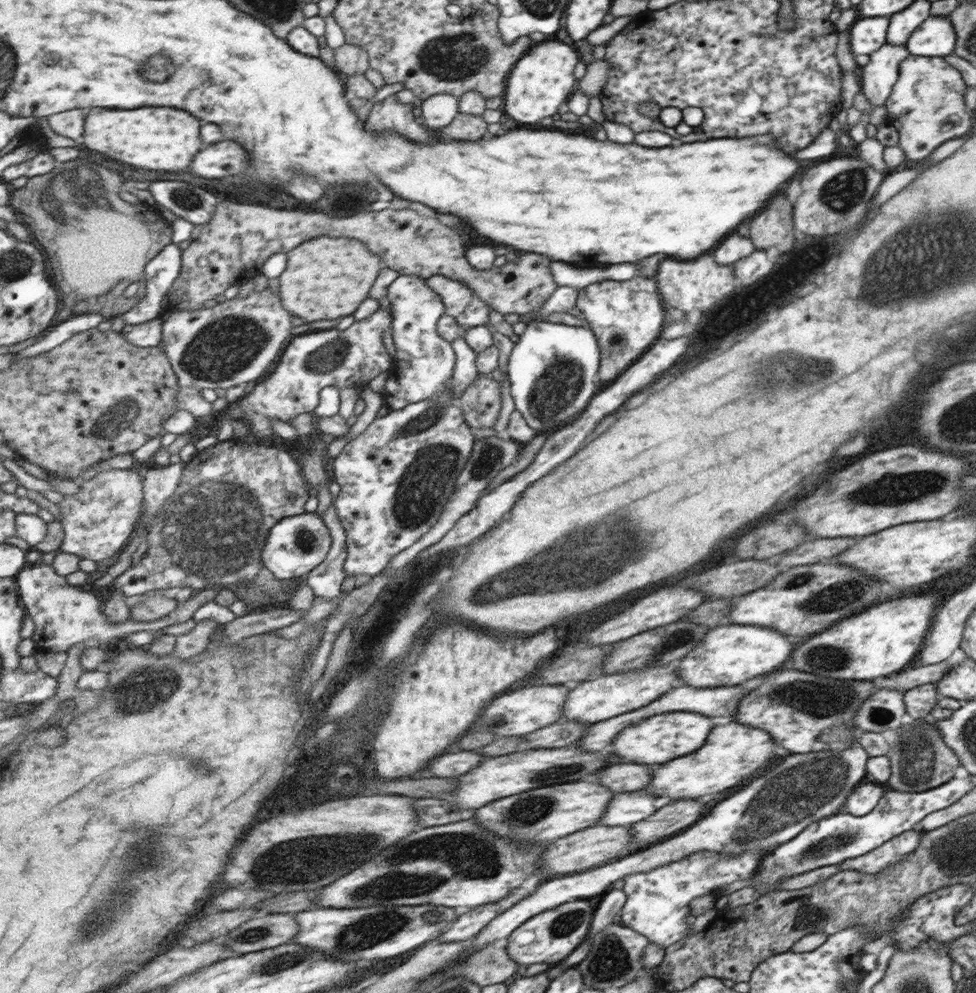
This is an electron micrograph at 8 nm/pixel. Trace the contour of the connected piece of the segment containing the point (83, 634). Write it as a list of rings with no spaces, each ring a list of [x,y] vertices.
[[[28,564],[19,577],[19,595],[23,600],[23,605],[27,608],[27,614],[35,622],[35,633],[32,640],[35,648],[41,648],[45,652],[68,652],[71,647],[89,640],[98,640],[107,642],[113,646],[117,645],[123,638],[127,638],[129,633],[138,630],[147,630],[151,632],[159,631],[167,625],[176,625],[177,623],[187,622],[194,618],[195,613],[201,606],[215,600],[219,588],[210,588],[199,592],[194,592],[187,601],[181,602],[177,610],[155,622],[136,622],[127,620],[121,624],[111,622],[110,618],[101,611],[101,602],[99,598],[89,590],[88,587],[78,588],[76,586],[67,586],[65,576],[57,574],[51,565]]]

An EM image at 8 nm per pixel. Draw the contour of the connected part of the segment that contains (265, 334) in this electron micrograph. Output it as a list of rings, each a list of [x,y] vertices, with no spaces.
[[[265,288],[260,292],[251,291],[246,297],[229,300],[219,299],[219,302],[210,308],[181,310],[174,312],[169,318],[164,319],[162,347],[168,354],[175,374],[179,377],[179,392],[177,404],[174,410],[185,409],[191,411],[197,418],[209,416],[216,405],[207,402],[201,396],[203,388],[229,388],[239,384],[255,384],[271,362],[275,362],[285,346],[285,340],[291,338],[293,330],[293,314],[283,308],[281,296],[273,292],[271,288]]]

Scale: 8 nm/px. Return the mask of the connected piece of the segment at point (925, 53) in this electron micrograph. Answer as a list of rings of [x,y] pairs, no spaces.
[[[927,18],[923,26],[915,30],[905,42],[909,55],[920,57],[946,57],[955,48],[955,34],[947,20],[941,18]]]

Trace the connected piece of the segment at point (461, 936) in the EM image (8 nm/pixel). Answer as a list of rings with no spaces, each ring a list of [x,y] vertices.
[[[522,888],[511,890],[506,898],[497,902],[489,902],[487,905],[474,906],[468,912],[455,916],[452,926],[443,932],[435,942],[459,942],[467,941],[475,937],[481,931],[487,922],[494,916],[497,916],[503,910],[511,908],[513,904],[525,898],[529,893]]]

